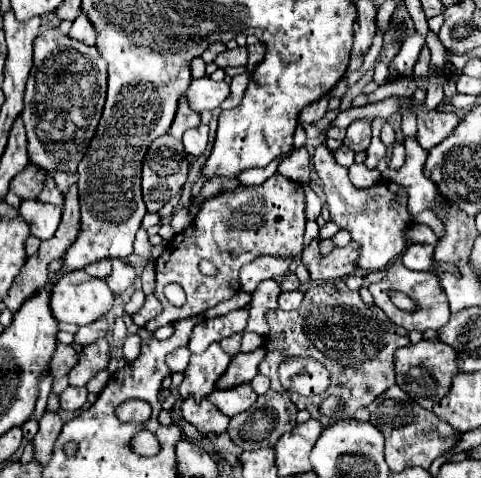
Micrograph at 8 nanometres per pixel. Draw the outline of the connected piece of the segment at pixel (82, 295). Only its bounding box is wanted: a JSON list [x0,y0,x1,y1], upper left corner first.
[51,270,115,326]

